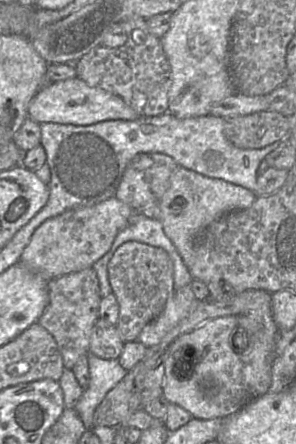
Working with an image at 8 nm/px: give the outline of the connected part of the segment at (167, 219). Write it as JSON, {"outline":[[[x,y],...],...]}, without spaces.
{"outline":[[[178,167],[171,176],[169,188],[158,202],[159,221],[165,235],[171,240],[184,262],[188,264],[188,253],[202,231],[228,212],[249,208],[256,199],[255,192],[244,187]]]}

